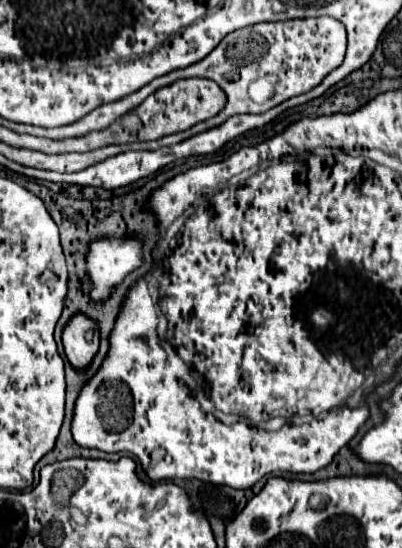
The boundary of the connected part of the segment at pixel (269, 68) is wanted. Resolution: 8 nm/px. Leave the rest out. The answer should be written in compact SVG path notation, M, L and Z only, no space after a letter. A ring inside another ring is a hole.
M319 16L319 18L305 18L305 20L285 20L285 22L261 22L261 24L253 24L253 26L245 26L241 30L235 30L231 34L227 34L217 48L207 54L203 58L203 62L197 62L193 66L181 68L181 70L173 70L169 74L163 74L161 78L155 78L153 82L145 84L141 90L117 100L117 102L107 102L105 106L99 106L97 110L93 110L91 114L85 114L85 118L77 120L77 122L87 122L87 124L103 124L101 128L113 124L121 114L129 112L133 106L133 100L145 100L149 96L149 92L155 92L159 88L163 88L165 84L171 84L175 80L181 78L191 78L191 76L199 76L199 78L209 78L213 82L219 84L219 88L225 92L227 96L227 104L225 110L197 126L191 126L187 130L187 134L175 134L169 136L169 142L157 142L157 148L163 146L173 146L179 144L185 138L191 138L199 132L211 130L219 124L223 124L229 116L235 114L259 114L265 112L273 106L277 106L283 100L289 100L291 96L303 94L311 88L315 88L331 70L335 70L341 60L345 58L345 48L347 48L347 32L345 26L331 18L331 16ZM257 78L267 78L267 82L273 84L273 96L265 102L265 104L255 104L249 98L249 84Z

